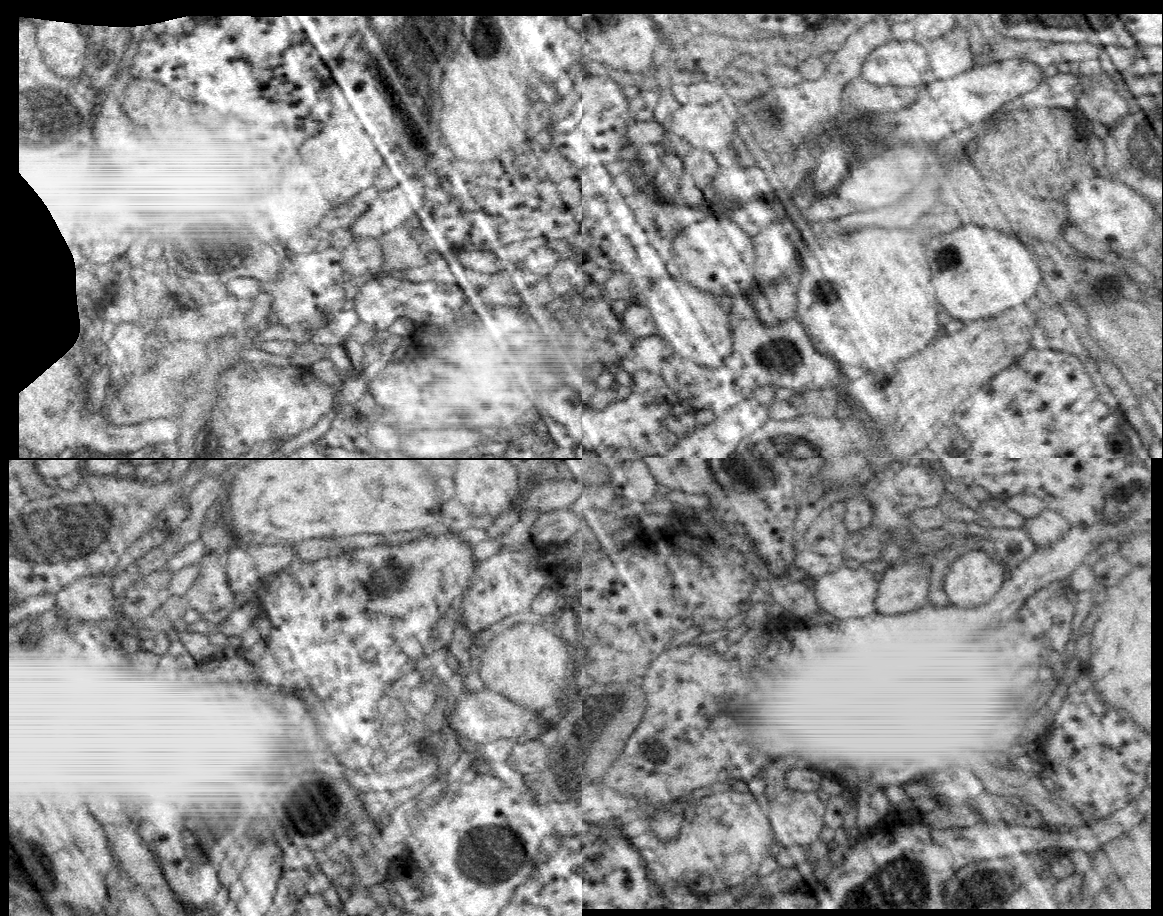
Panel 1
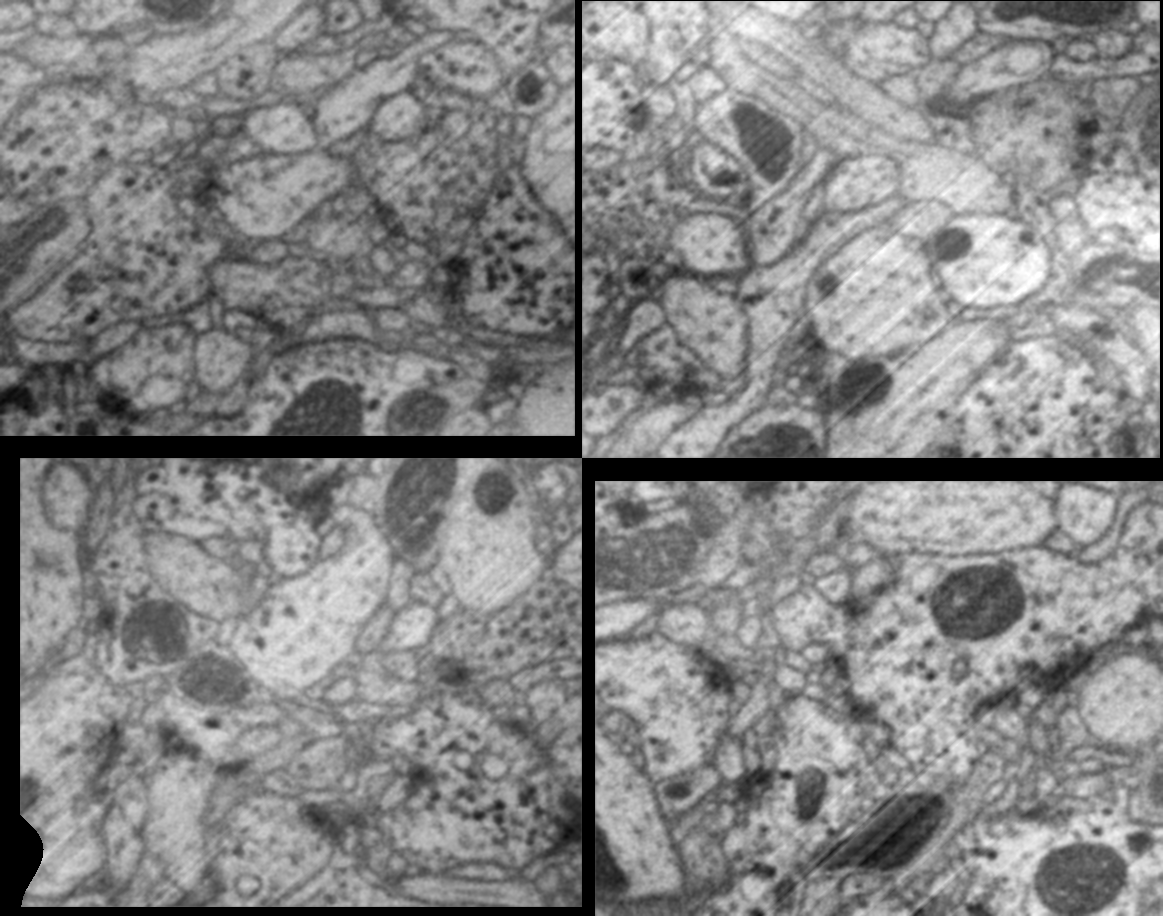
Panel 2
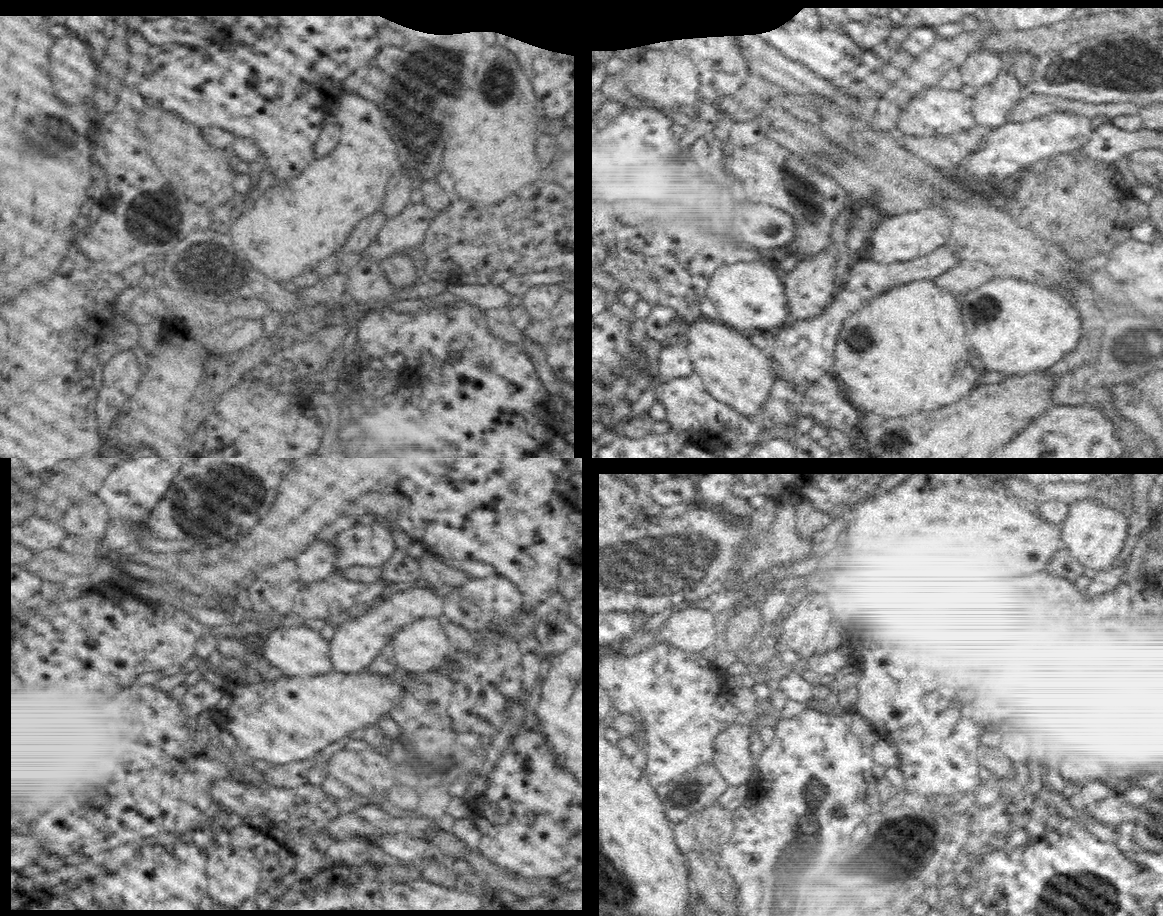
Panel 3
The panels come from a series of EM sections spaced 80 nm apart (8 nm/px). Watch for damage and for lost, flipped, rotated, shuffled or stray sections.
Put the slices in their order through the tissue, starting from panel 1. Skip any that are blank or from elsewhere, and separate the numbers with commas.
1, 3, 2

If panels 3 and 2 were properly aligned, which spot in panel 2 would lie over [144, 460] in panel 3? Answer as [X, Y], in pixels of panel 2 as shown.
[697, 421]

